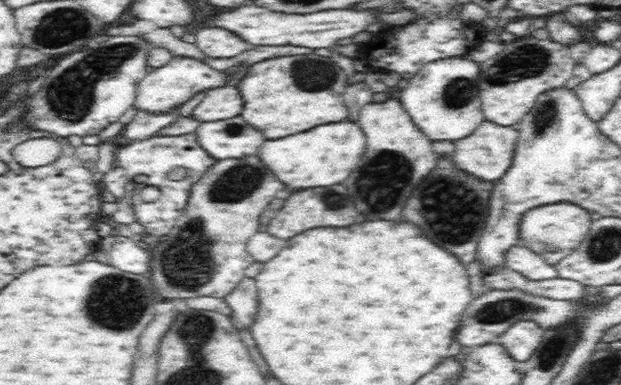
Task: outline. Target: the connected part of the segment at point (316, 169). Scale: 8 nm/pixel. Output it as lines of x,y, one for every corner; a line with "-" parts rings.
348,119
335,124
323,124
307,132
299,132
277,140
264,140
258,157
264,168
291,192
344,184
357,168
364,154
366,138
355,121

